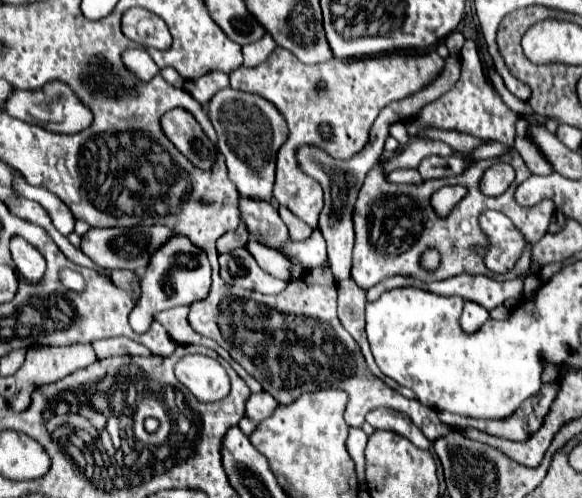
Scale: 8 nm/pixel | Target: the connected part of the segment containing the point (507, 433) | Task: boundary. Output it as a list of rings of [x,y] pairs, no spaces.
[[[559,381],[553,383],[543,383],[541,391],[535,397],[525,399],[519,409],[505,417],[505,419],[497,419],[497,421],[483,421],[483,419],[469,419],[469,417],[461,417],[461,415],[453,415],[449,411],[439,411],[437,415],[441,417],[443,423],[451,425],[451,427],[475,427],[481,429],[485,433],[503,437],[503,439],[511,439],[511,441],[523,441],[527,439],[529,433],[533,433],[535,429],[539,429],[543,415],[549,409],[549,403],[557,397],[557,393],[561,391]]]

